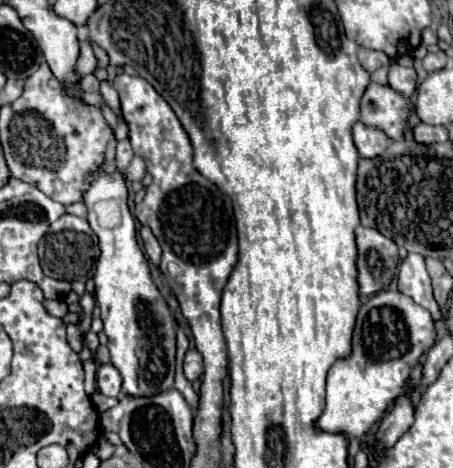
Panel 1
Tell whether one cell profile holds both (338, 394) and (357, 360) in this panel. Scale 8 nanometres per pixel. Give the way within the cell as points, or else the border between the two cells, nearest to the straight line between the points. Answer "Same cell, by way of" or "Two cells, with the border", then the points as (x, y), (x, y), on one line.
Same cell, by way of (340, 391)

